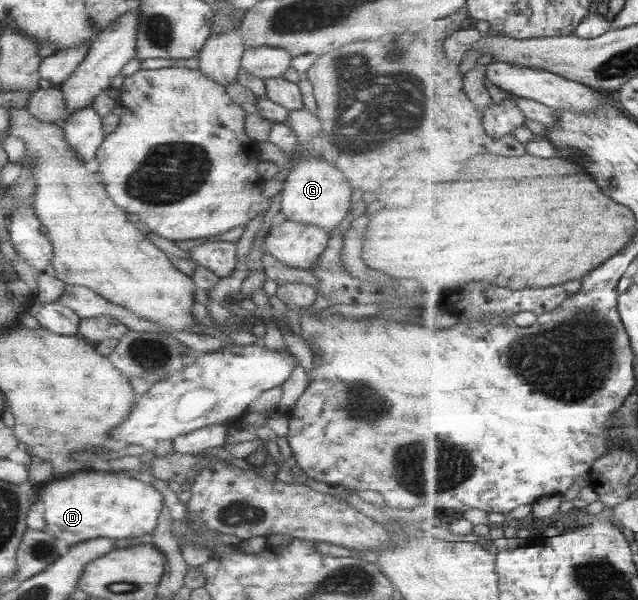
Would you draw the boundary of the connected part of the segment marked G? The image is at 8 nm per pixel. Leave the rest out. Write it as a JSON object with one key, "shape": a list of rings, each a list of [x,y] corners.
{"shape":[[[314,156],[290,167],[279,192],[278,215],[282,219],[317,227],[329,234],[347,217],[353,190],[349,189],[349,183],[334,165],[325,163],[320,156]]]}

